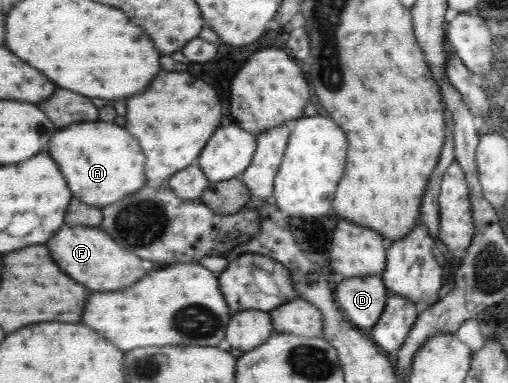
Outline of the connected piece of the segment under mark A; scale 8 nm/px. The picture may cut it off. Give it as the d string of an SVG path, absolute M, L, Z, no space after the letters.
M77 123L57 131L49 141L49 153L59 163L71 193L95 207L105 208L119 199L146 187L145 155L139 143L125 131L124 127L113 123Z

